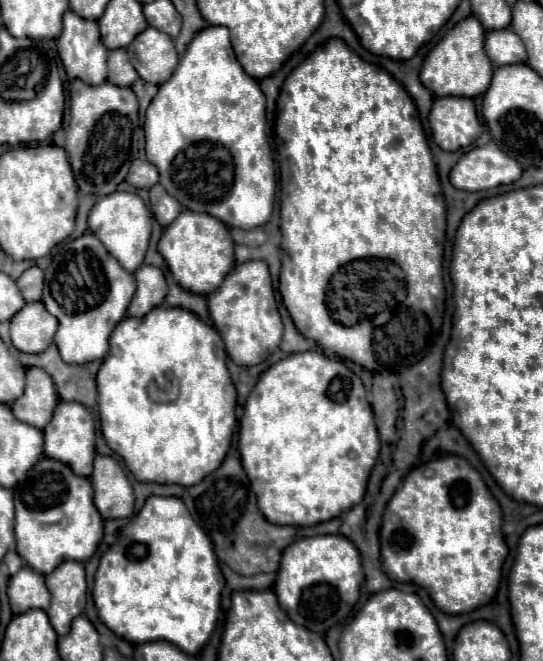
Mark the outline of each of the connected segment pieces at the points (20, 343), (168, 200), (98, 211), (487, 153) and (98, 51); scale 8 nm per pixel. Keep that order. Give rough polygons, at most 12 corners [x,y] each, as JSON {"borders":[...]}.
{"borders":[[[29,302],[11,318],[11,342],[43,352],[57,318],[43,302]],[[161,184],[149,190],[153,214],[161,226],[171,224],[181,204]],[[131,192],[99,198],[89,230],[135,272],[151,214]],[[495,142],[465,152],[451,168],[455,188],[511,184],[521,166]],[[63,16],[57,52],[69,78],[107,78],[107,48],[95,20]]]}

